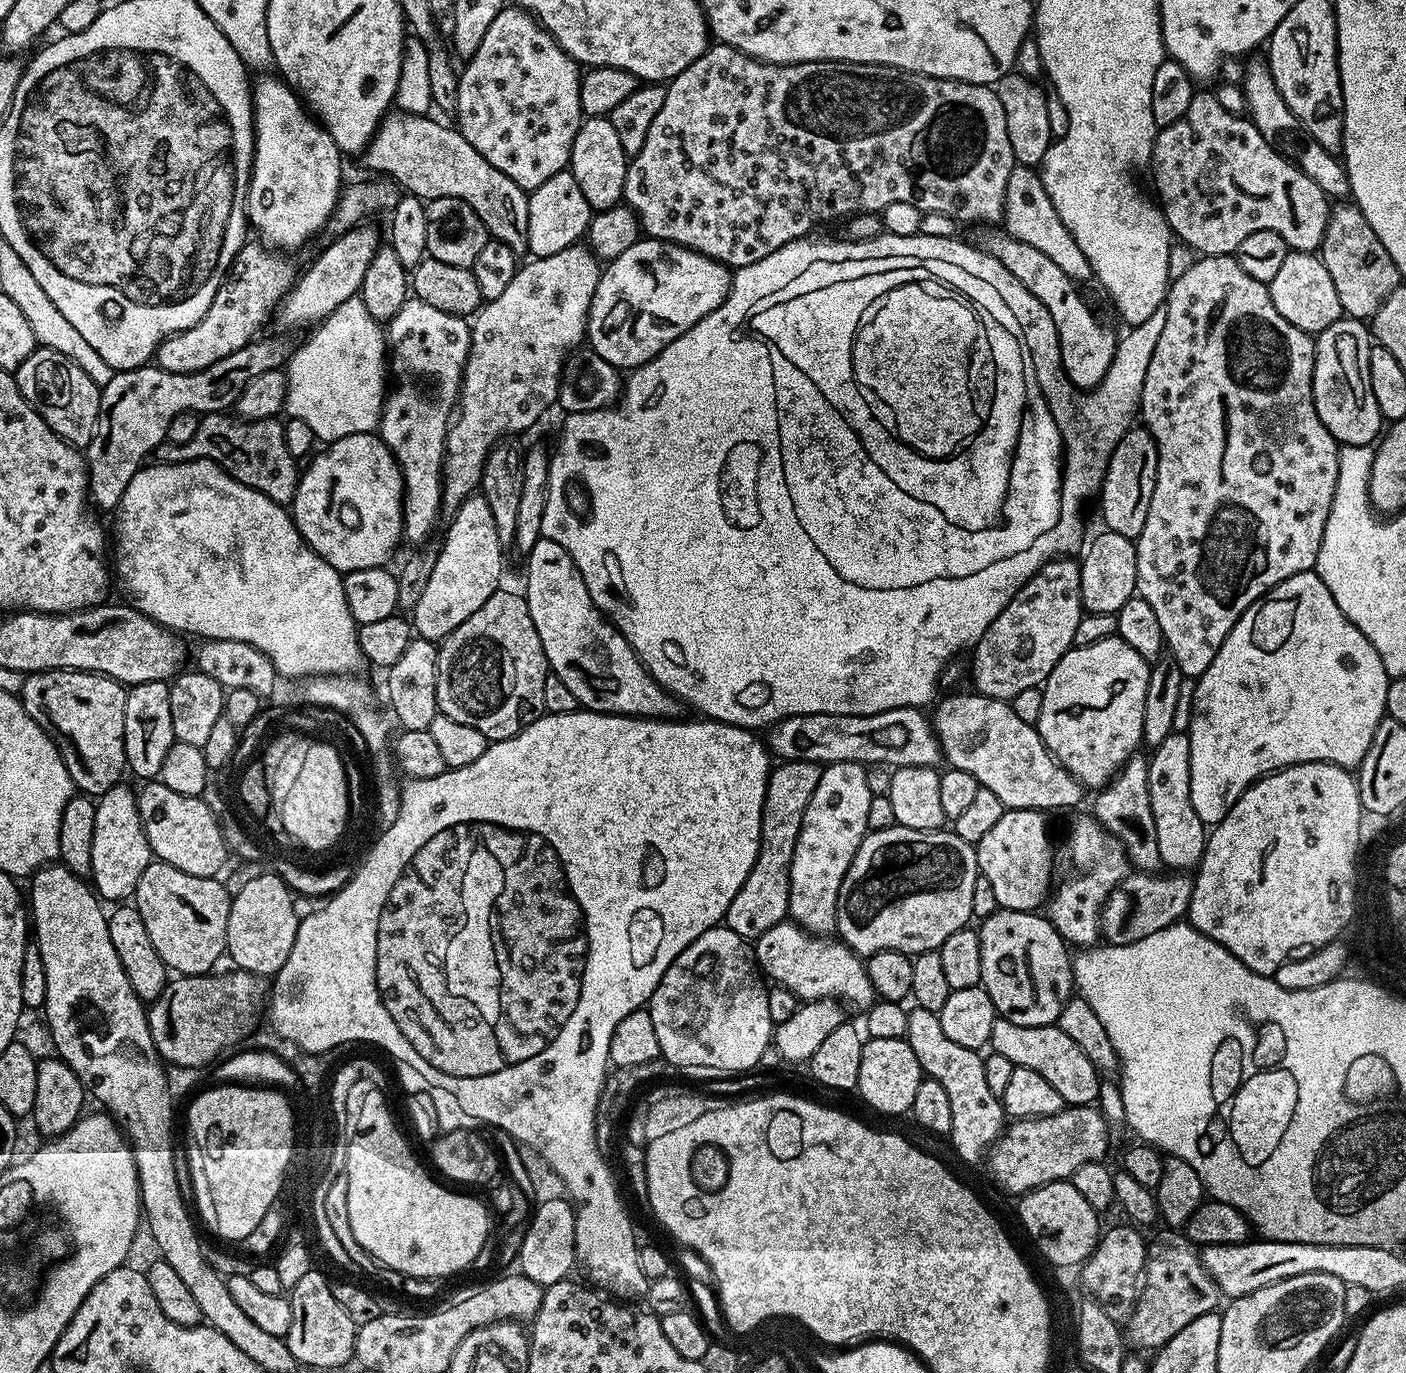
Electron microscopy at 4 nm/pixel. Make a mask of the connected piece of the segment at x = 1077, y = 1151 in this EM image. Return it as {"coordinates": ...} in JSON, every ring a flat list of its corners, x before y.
{"coordinates":[[1065,1106,1058,1114,1029,1120,1013,1119,1000,1133,1000,1139,990,1149,992,1172,996,1180,1008,1192,1023,1194,1033,1192,1052,1180,1068,1180,1078,1166,1086,1162,1103,1161,1108,1152,1108,1124,1096,1106]]}

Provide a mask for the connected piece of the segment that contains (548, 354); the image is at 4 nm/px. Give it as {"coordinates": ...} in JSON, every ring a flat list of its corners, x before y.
{"coordinates":[[573,246,562,250,558,254,532,258,529,259,529,264,521,263,516,269,510,286,506,286,506,290,502,290,502,294,498,294,498,298,487,301,475,313,474,319,470,324,472,330,472,350,468,354,468,361,464,363,464,379,460,381,458,411,455,413,454,422,448,425,448,441,446,442,444,468,442,471,442,508,445,513,447,511,448,514,455,513,456,509,480,488,480,479,482,478,482,470,488,457,488,451,501,443,500,436,506,435,507,432,524,432,527,428,534,427,536,419,551,404,555,405,557,403,560,394,560,377,564,370,566,357,573,350,579,349,585,343,588,330,588,311,592,305,592,295,598,286,602,271,601,265,592,264,592,260,594,261,593,253,587,247,584,247,585,249,580,247]]}

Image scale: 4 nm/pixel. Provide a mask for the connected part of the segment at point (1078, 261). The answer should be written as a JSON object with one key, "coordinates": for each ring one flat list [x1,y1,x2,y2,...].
{"coordinates":[[1017,166,1013,168,1006,182,1004,195,1003,223,1008,235,1026,246,1034,246,1038,254,1046,254,1062,274,1066,274,1073,282,1092,280,1094,273,1088,256,1082,254,1082,246,1076,244,1072,231,1062,222,1058,210,1054,210,1054,202,1050,202,1050,194,1044,185,1043,175,1035,167]]}

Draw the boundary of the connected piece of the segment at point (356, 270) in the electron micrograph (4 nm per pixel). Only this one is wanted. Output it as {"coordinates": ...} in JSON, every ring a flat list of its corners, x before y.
{"coordinates":[[362,224,343,231,308,268,299,275,291,291,277,308,277,321,292,330,314,326,329,316,342,302,357,295,371,258,380,247,377,232]]}

